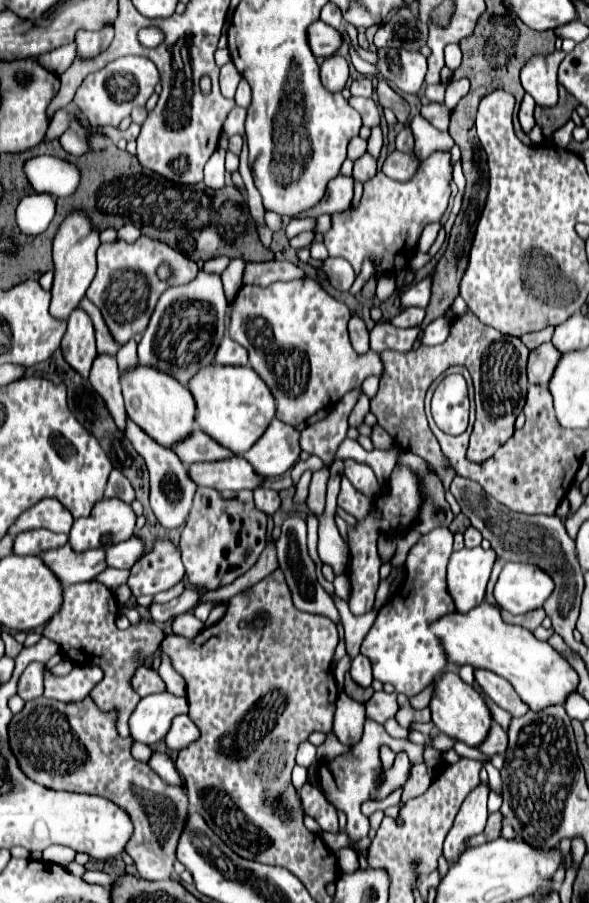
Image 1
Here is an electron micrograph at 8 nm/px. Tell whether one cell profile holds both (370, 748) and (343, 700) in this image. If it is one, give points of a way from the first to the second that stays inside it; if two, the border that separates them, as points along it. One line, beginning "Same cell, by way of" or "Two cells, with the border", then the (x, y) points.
Two cells, with the border (348, 747), (357, 744), (360, 741), (360, 738), (362, 738), (364, 722), (367, 717)

